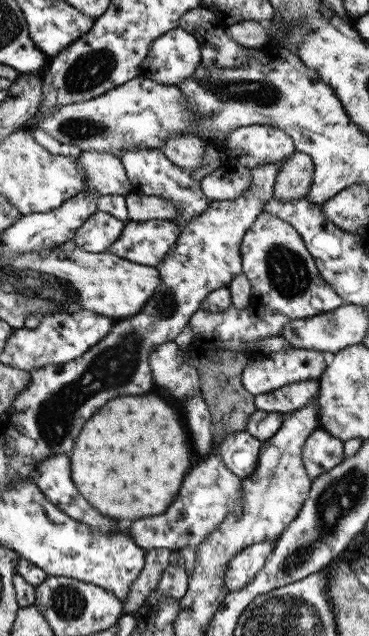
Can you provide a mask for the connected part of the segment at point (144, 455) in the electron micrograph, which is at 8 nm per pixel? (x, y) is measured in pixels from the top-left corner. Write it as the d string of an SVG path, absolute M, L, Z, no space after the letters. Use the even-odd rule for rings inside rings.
M120 396L92 416L70 454L71 476L78 492L100 514L135 521L156 516L176 498L190 468L190 438L180 416L158 396Z

